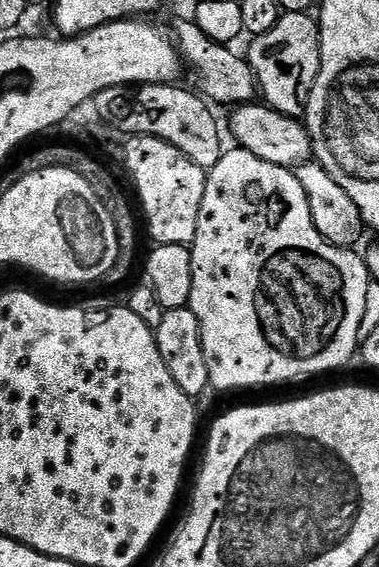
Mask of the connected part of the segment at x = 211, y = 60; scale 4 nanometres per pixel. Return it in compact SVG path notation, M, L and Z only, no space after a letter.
M186 19L179 23L176 44L189 72L190 69L194 72L194 77L198 80L199 85L197 88L207 102L213 103L215 106L237 107L259 100L258 78L254 76L249 60L243 54L241 57L240 54L233 53L230 45L221 45L208 39L208 35L204 35L204 31L200 31L200 27L194 20Z

